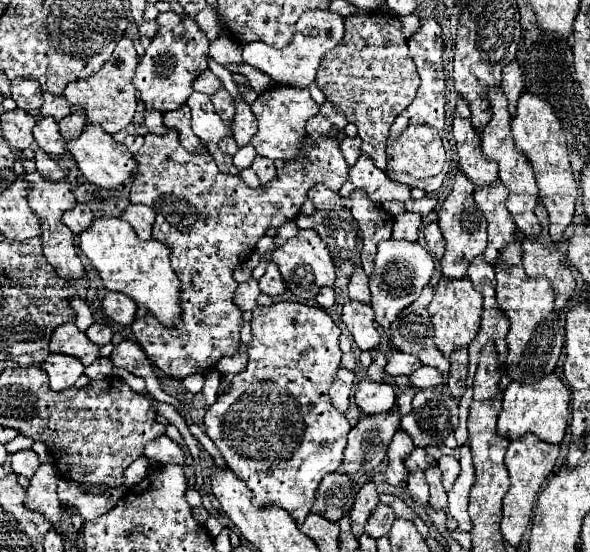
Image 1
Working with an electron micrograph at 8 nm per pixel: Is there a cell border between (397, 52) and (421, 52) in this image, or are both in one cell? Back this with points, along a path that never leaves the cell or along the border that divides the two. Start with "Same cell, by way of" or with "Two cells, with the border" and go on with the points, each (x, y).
Two cells, with the border (390, 132), (391, 125), (393, 125), (395, 119), (416, 99), (420, 85), (420, 77), (417, 73), (415, 62), (408, 50), (408, 40)

